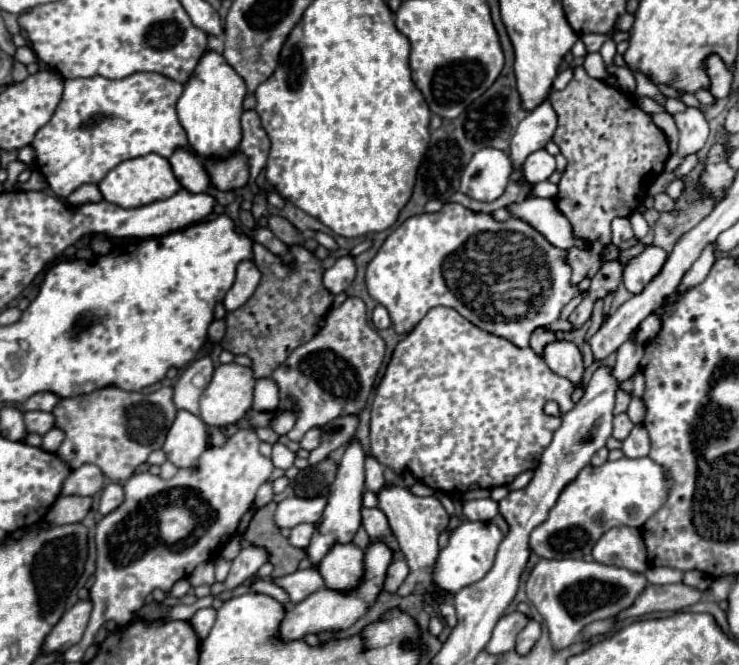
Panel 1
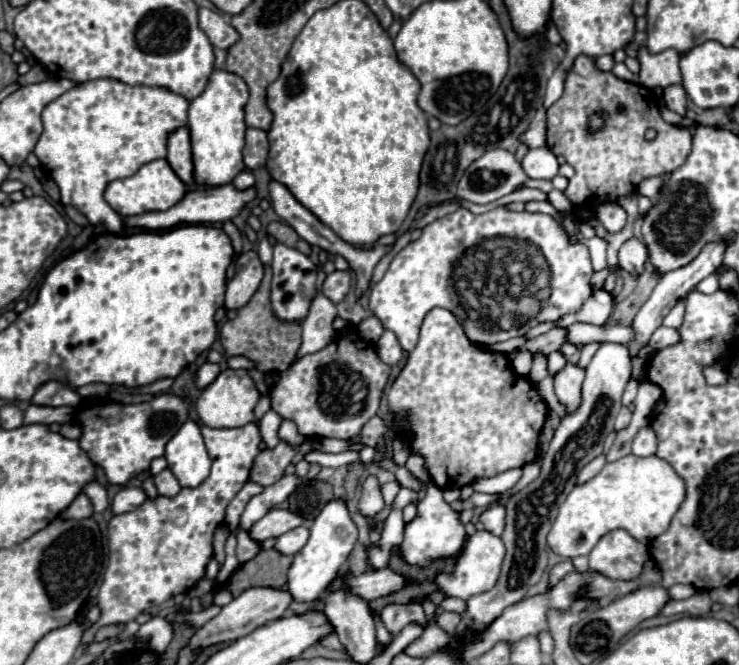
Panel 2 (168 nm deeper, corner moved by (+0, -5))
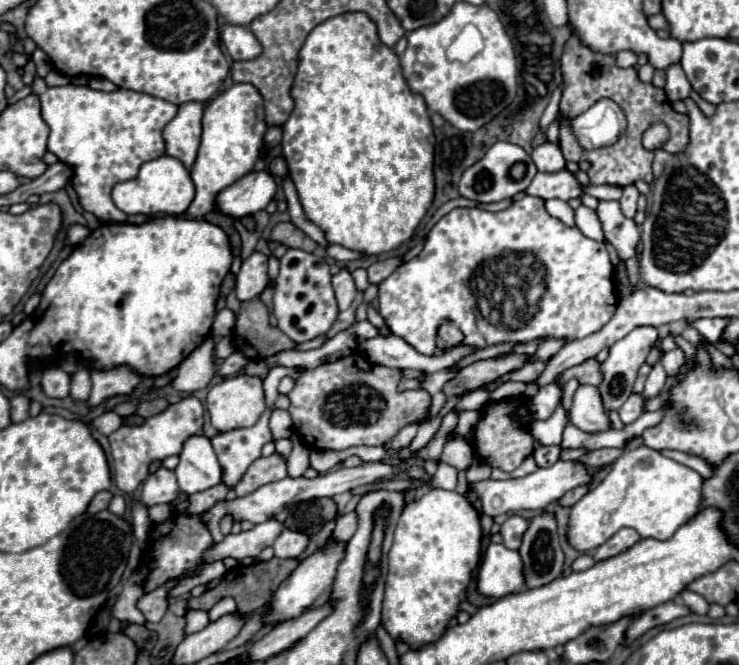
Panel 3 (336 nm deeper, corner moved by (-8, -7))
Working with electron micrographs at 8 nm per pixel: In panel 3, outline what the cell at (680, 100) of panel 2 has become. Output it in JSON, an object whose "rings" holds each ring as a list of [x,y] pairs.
{"rings":[[[674,63],[666,69],[666,85],[664,91],[670,101],[682,101],[690,95],[692,87],[688,83],[688,77],[684,75],[684,69],[680,63]]]}

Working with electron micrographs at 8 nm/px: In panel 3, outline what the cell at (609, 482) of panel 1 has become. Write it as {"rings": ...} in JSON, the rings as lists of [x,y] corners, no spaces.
{"rings":[[[638,447],[614,461],[608,477],[572,505],[568,541],[578,551],[590,551],[608,541],[622,527],[632,527],[640,537],[670,539],[680,525],[692,519],[702,505],[704,479],[690,467],[660,455],[650,447]]]}

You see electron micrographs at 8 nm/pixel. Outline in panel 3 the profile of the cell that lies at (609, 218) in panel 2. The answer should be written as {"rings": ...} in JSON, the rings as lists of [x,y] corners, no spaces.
{"rings":[[[628,185],[628,187],[622,187],[622,197],[620,197],[620,205],[622,205],[622,211],[626,217],[634,217],[636,215],[636,201],[638,201],[638,189],[634,185]]]}

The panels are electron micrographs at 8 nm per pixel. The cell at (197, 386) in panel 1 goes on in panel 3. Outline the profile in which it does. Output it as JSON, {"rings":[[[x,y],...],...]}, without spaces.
{"rings":[[[236,351],[232,353],[228,359],[224,359],[220,365],[218,365],[218,373],[228,377],[228,375],[238,375],[244,367],[248,365],[248,357],[242,353],[242,351]]]}

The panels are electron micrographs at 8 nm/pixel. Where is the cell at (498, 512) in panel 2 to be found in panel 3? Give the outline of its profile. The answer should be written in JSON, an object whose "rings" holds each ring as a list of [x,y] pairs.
{"rings":[[[512,515],[506,523],[502,523],[502,529],[500,529],[500,535],[504,537],[504,545],[508,549],[520,549],[522,535],[526,533],[526,529],[528,529],[528,521],[524,517]]]}

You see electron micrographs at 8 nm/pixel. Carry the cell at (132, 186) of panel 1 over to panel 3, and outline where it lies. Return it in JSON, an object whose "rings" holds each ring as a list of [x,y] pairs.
{"rings":[[[168,155],[144,163],[134,179],[122,181],[112,189],[112,201],[126,215],[182,215],[194,199],[194,183],[188,169]]]}

